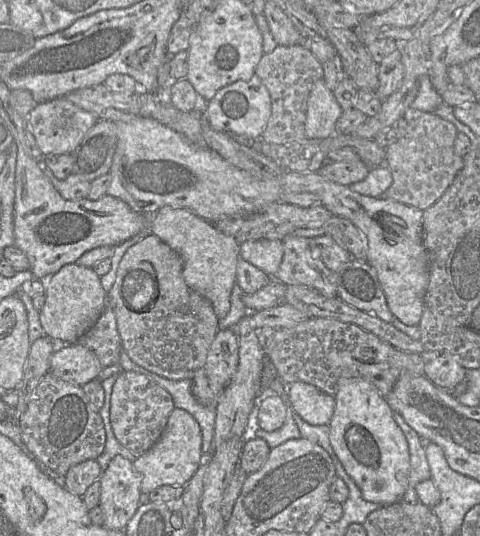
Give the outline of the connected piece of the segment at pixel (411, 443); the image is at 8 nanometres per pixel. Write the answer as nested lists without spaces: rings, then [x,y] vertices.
[[[393,412],[393,416],[394,420],[405,435],[410,454],[408,486],[401,501],[416,503],[418,500],[415,492],[415,486],[419,482],[431,478],[429,463],[427,461],[425,449],[419,443],[419,434],[403,419],[399,413]]]

